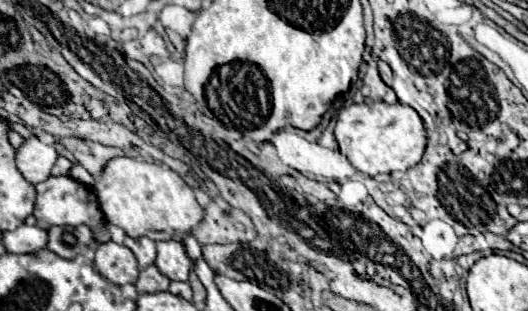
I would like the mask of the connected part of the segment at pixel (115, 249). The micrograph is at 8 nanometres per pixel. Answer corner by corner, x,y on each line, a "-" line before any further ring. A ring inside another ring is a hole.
105,242
97,246
95,268
101,272
101,276
117,286
135,284
139,276
139,266
133,252
123,244
115,242

